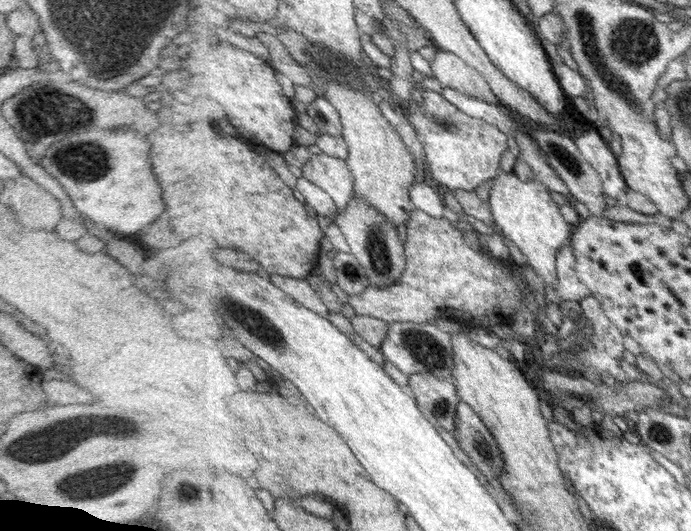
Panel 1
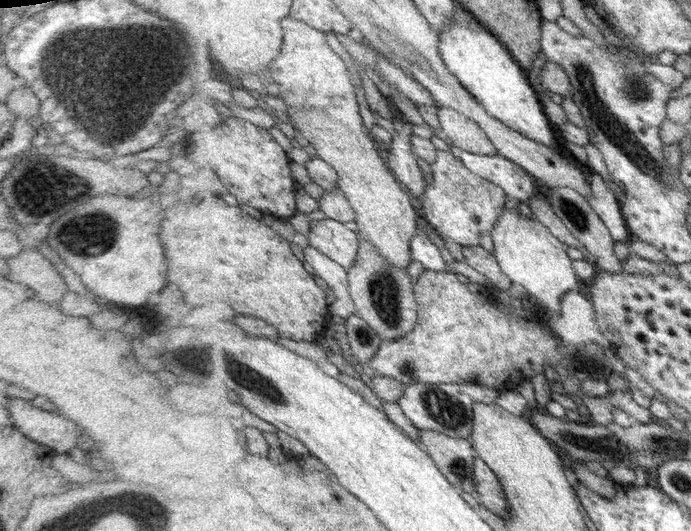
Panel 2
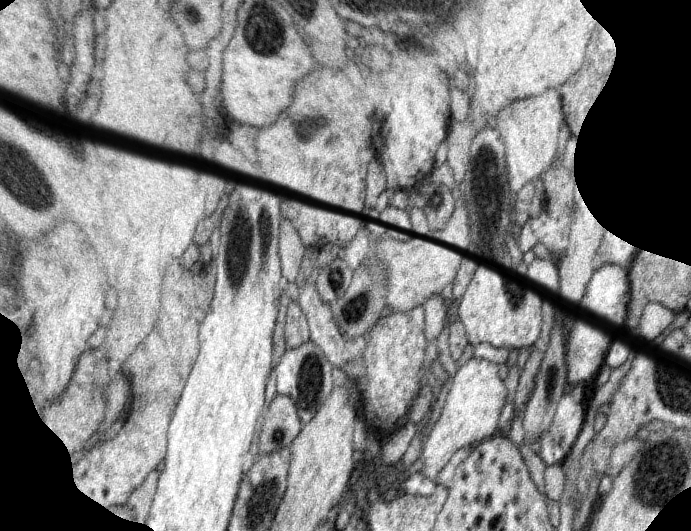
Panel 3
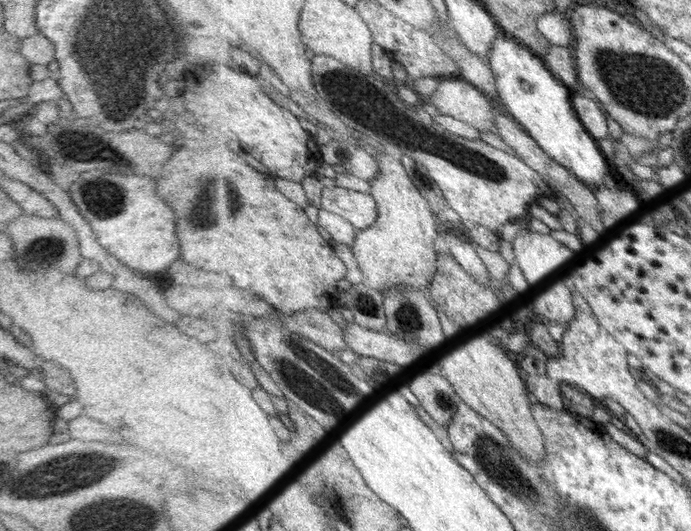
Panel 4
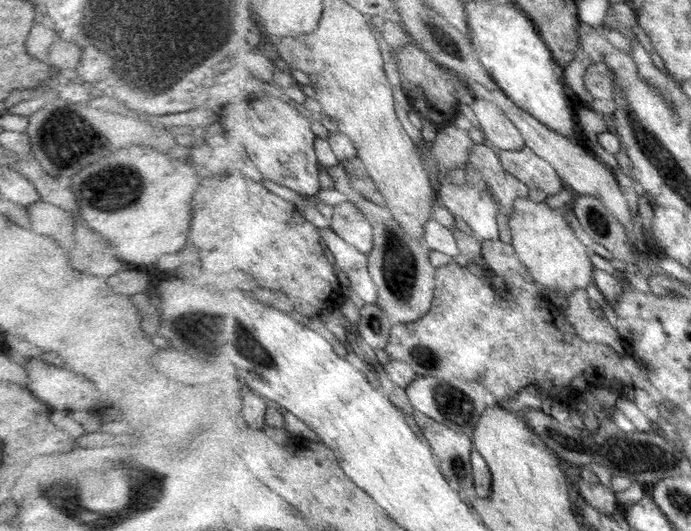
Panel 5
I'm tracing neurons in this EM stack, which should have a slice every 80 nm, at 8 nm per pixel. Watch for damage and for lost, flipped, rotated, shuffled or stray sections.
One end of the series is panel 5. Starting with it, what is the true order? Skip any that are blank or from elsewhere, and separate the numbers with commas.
5, 2, 1, 3, 4

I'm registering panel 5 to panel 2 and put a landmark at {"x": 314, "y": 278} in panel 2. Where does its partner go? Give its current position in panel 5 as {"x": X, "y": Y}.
{"x": 332, "y": 259}

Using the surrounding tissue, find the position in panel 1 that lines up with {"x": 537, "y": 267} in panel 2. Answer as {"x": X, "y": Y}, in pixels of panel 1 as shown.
{"x": 529, "y": 215}

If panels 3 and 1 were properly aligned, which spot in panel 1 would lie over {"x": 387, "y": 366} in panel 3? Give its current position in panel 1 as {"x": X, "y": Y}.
{"x": 449, "y": 274}

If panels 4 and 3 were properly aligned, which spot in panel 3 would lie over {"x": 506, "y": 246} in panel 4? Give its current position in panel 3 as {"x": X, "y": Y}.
{"x": 463, "y": 357}

